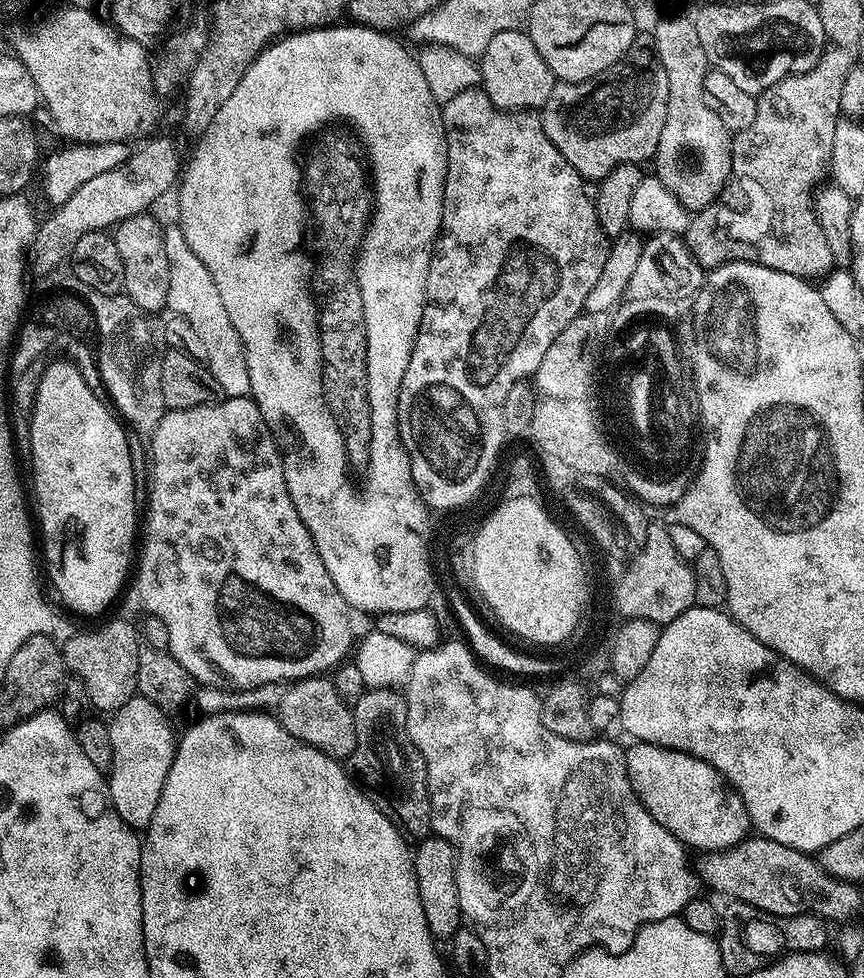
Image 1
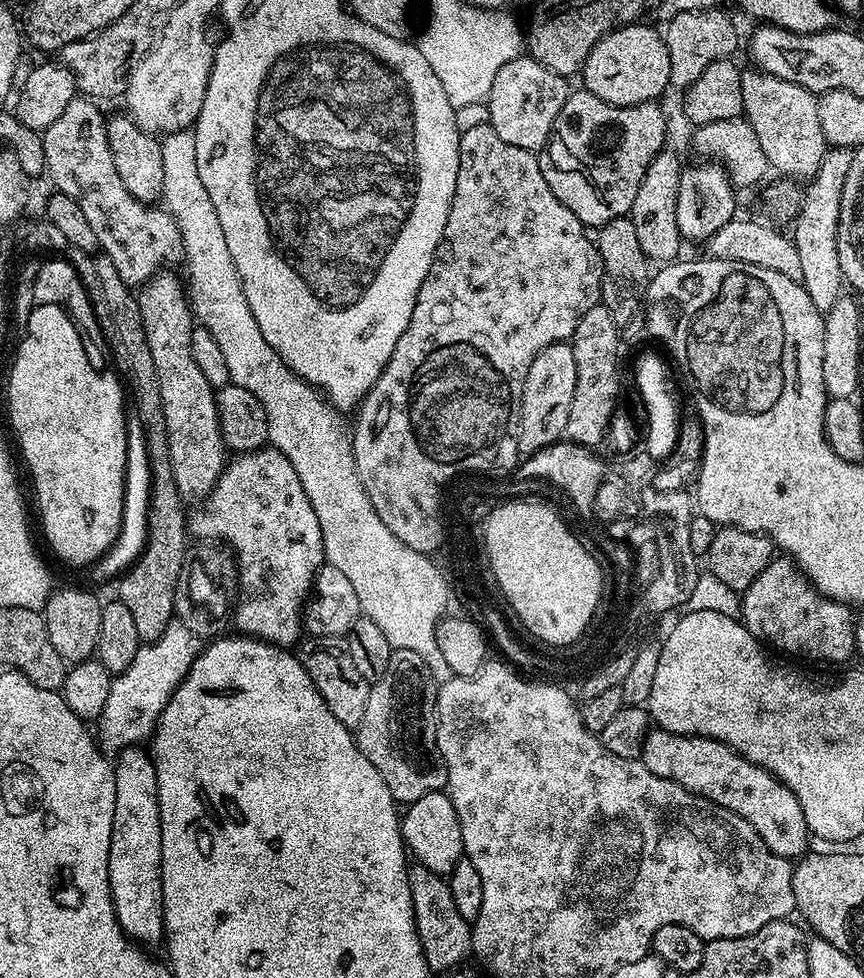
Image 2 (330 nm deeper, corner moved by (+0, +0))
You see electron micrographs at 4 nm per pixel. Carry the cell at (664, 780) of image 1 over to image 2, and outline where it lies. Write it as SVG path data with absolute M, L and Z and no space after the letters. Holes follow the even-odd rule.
M653 727L646 738L642 763L658 778L678 782L678 786L694 795L746 818L774 854L799 858L809 851L810 833L798 798L774 773L739 756L729 744L705 736L679 736Z

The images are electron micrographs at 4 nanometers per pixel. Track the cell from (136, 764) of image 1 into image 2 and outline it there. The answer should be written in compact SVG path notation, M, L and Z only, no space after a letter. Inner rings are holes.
M143 747L123 748L114 760L114 826L108 881L116 921L137 945L160 944L164 938L162 906L162 826L156 763Z

